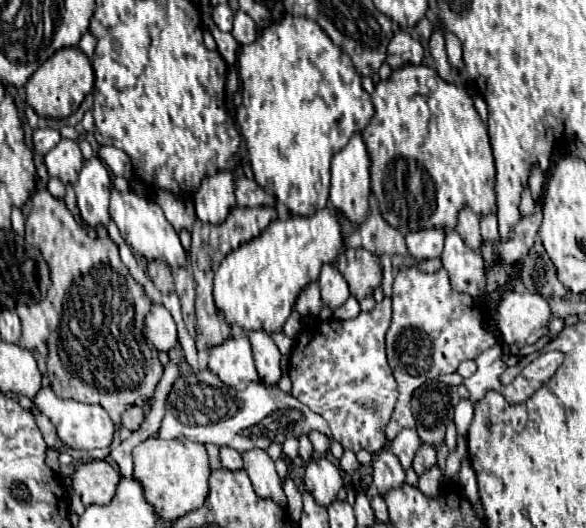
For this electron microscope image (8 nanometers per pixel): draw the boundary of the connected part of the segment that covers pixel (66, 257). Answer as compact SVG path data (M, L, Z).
M37 189L31 201L33 209L25 223L25 241L37 247L45 257L51 271L51 287L43 301L19 309L19 319L23 325L19 345L25 349L37 349L47 359L51 387L59 397L101 405L115 423L115 443L119 443L121 413L129 405L143 407L153 397L155 387L163 377L163 367L155 357L155 349L149 351L149 343L143 339L143 319L149 313L151 299L141 291L141 285L135 283L127 267L119 261L117 245L111 239L91 237L85 229L81 229L71 211L65 207L63 199L53 199L47 189Z

